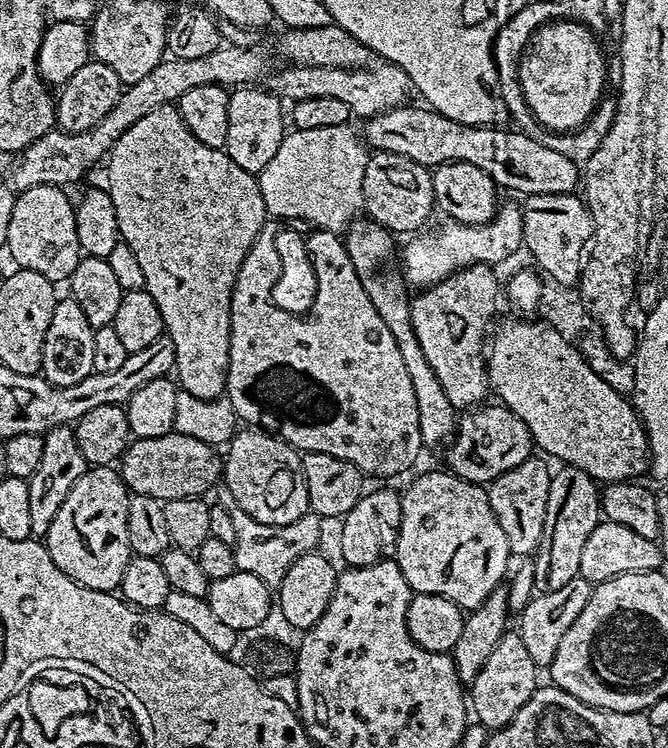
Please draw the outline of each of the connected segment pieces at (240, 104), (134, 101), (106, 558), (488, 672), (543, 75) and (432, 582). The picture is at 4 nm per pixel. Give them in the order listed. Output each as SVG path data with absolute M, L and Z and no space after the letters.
M240 86L229 95L230 127L226 134L224 151L242 170L259 174L270 166L274 154L278 154L278 146L282 146L286 135L284 128L284 112L280 109L282 100L271 91L258 88L260 86Z
M121 91L118 102L90 130L85 132L62 132L53 130L42 134L35 142L25 148L22 155L15 161L10 172L10 184L17 193L26 191L39 184L67 185L67 180L80 180L96 163L103 161L111 152L112 147L138 122L141 113L138 111L138 96L135 91Z
M92 466L74 482L66 502L54 514L46 537L52 561L83 588L115 593L134 553L126 530L130 493L120 473L112 466Z
M509 630L504 637L490 650L490 658L478 670L478 674L473 678L470 685L470 708L475 719L489 730L504 728L526 706L530 694L534 694L538 687L536 681L538 665L534 658L526 651L526 646L522 642L519 631Z
M573 20L560 21L530 38L525 46L521 79L522 84L528 84L528 92L532 92L532 100L525 105L536 104L529 113L535 116L540 112L535 117L537 123L548 120L547 128L556 124L556 132L572 132L591 119L606 78L606 64L597 40L587 26Z
M447 470L428 472L409 486L408 493L403 493L400 505L402 518L394 559L413 593L445 596L465 610L481 608L488 595L505 583L510 572L506 534L502 534L502 526L498 526L494 510L490 510L487 491L481 485L458 478Z

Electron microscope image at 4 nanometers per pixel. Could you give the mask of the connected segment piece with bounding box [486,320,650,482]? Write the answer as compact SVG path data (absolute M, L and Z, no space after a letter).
M524 320L497 323L486 344L488 386L495 399L509 408L532 431L532 442L553 461L580 468L597 482L632 480L640 478L650 468L648 435L633 401L627 395L615 392L584 361L579 347L549 326L535 328Z

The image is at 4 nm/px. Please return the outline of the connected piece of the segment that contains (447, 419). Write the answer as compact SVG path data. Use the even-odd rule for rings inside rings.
M357 218L348 225L342 239L350 254L350 262L354 262L354 270L358 270L358 278L362 282L366 294L370 294L370 302L374 302L374 310L378 310L378 314L382 314L382 322L386 322L390 334L394 334L394 342L398 342L398 350L402 353L402 362L406 362L406 374L410 374L410 386L414 386L414 399L418 402L420 443L425 449L436 448L440 443L443 445L455 431L458 409L450 402L450 398L446 398L446 390L442 390L442 382L438 382L438 374L434 374L434 370L430 368L430 362L426 362L426 354L422 354L422 346L418 344L418 334L414 334L412 329L410 288L404 279L403 271L397 265L396 268L392 265L392 259L395 256L397 259L398 256L397 237L371 218Z

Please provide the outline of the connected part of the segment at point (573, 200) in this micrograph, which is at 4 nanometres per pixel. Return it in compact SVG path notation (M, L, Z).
M538 194L523 201L520 213L524 231L523 247L532 255L535 265L538 268L540 266L541 270L553 280L553 285L564 290L570 289L571 284L573 287L580 279L582 253L592 238L592 216L588 213L587 203L576 194Z

